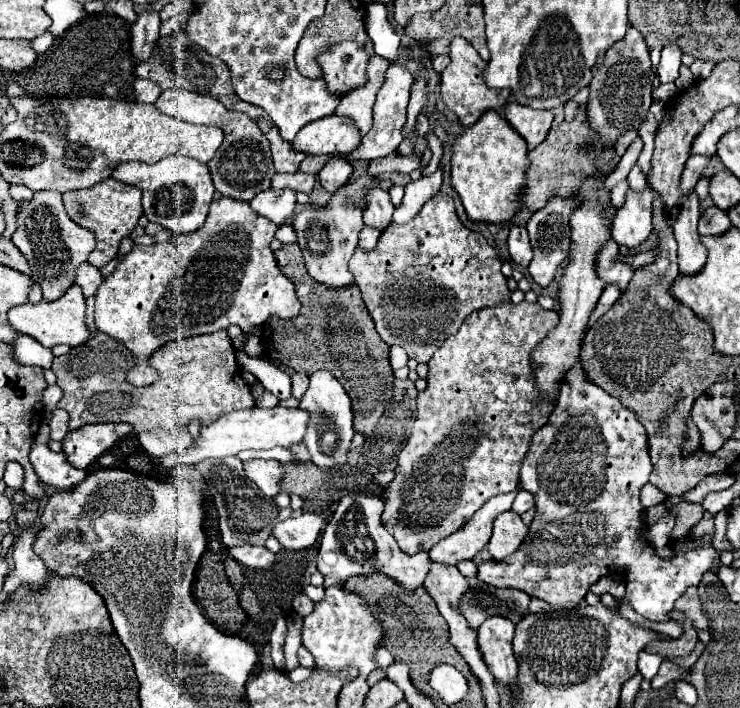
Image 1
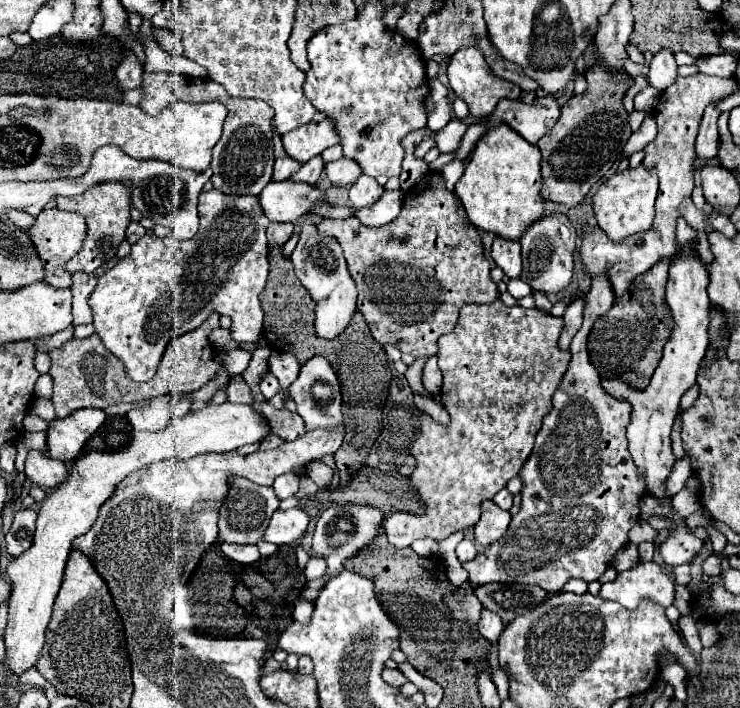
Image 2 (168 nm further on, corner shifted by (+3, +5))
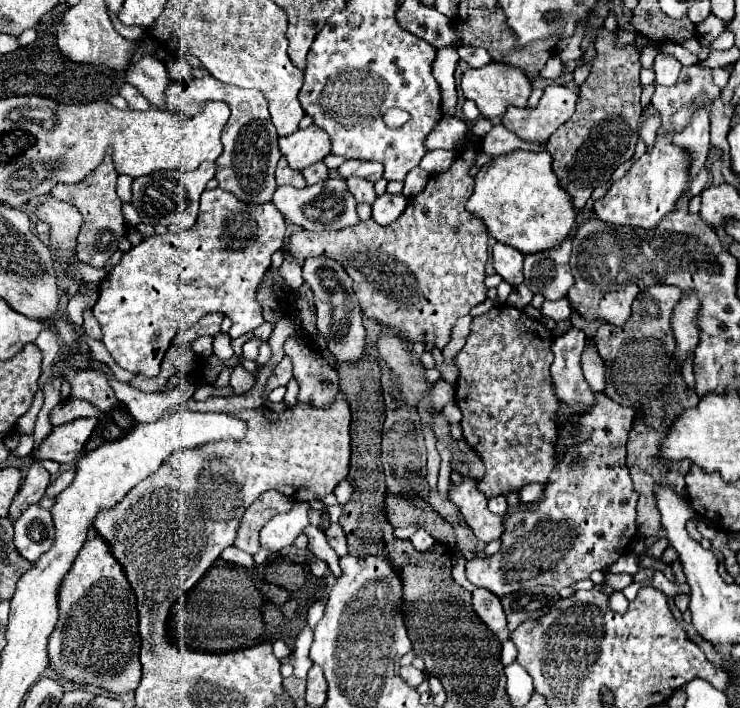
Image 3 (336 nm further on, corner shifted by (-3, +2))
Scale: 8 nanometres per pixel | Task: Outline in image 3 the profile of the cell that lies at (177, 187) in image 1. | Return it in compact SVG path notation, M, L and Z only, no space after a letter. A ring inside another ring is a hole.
M202 162L194 172L178 172L178 170L166 170L166 172L152 172L148 176L140 176L132 182L132 204L138 210L138 214L144 218L144 224L156 226L156 224L178 224L184 230L190 230L194 226L198 216L198 204L200 194L206 190L208 180L212 180L216 174L214 162Z

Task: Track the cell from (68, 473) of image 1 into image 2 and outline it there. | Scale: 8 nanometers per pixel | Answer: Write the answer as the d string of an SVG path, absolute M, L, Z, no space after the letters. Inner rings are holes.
M30 451L26 457L26 477L42 489L54 489L68 477L68 469L64 461L56 461L40 451Z

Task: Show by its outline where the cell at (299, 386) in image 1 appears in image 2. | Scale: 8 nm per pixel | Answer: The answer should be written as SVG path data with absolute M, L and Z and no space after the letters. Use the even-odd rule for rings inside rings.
M274 351L270 355L270 361L268 361L268 369L270 373L280 381L280 389L282 389L282 397L286 399L288 395L288 387L290 383L296 379L298 375L298 359L292 355L292 353L278 353Z

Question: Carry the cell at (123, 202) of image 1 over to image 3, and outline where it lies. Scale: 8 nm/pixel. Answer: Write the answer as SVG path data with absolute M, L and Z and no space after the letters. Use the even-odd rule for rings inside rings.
M106 154L104 162L92 174L88 174L82 182L58 184L50 192L54 198L76 206L80 210L80 214L84 216L84 224L78 234L78 258L94 268L102 268L110 260L110 256L118 250L120 238L124 238L124 234L126 234L122 200L116 194L116 178L118 178L118 172L114 170L110 154Z

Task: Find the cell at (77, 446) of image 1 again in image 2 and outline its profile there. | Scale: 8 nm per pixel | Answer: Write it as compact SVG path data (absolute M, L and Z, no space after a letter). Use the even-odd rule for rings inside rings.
M80 409L64 419L54 419L46 435L48 455L60 461L76 459L80 447L104 421L106 413L100 409Z

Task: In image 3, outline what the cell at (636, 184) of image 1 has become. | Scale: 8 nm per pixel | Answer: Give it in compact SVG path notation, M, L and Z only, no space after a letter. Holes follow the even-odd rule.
M658 114L648 116L648 118L640 124L640 136L642 136L642 140L646 142L646 148L652 148L652 146L654 146L656 128L658 128L658 126L660 126L660 116L658 116Z

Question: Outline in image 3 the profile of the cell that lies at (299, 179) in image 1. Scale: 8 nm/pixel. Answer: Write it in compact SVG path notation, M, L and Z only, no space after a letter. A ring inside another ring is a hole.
M316 162L316 164L308 166L308 168L304 168L304 170L302 170L302 174L304 174L304 178L306 178L308 186L314 186L314 184L324 182L324 180L328 178L328 168L326 168L326 164L324 164L324 162Z

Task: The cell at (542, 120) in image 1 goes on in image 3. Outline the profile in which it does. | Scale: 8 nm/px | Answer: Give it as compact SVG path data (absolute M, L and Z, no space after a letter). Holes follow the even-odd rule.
M558 84L548 86L536 108L508 106L502 116L502 126L522 140L542 144L574 114L576 100L578 94L570 88Z

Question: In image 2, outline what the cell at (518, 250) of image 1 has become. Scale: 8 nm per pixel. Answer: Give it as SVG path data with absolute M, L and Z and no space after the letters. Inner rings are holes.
M500 237L492 243L492 259L504 271L506 277L514 279L520 275L522 259L520 259L520 243L518 241L504 241Z

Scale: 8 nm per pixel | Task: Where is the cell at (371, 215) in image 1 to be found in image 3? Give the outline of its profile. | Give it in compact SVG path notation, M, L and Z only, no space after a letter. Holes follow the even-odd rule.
M350 178L348 180L348 190L352 192L352 196L356 198L356 202L366 202L372 204L376 200L376 192L374 192L374 184L364 180L364 178Z

